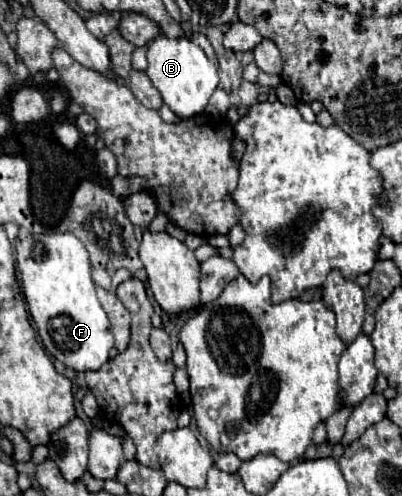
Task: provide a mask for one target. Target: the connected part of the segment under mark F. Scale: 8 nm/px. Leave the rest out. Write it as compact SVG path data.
M73 232L31 234L17 244L17 268L39 336L59 362L77 372L101 368L109 360L109 350L113 348L109 318L95 294L95 284L105 289L111 287L111 272L105 268L105 262L95 268L91 256L89 248L85 248Z

